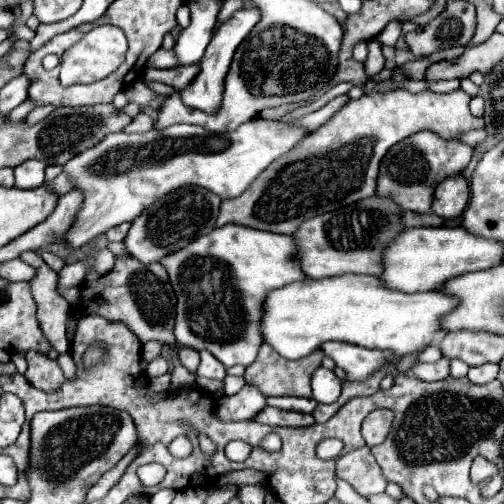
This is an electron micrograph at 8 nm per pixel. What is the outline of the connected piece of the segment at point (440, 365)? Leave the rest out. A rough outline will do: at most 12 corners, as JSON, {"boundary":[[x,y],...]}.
{"boundary":[[448,358],[434,364],[416,364],[414,376],[424,382],[440,382],[450,376]]}

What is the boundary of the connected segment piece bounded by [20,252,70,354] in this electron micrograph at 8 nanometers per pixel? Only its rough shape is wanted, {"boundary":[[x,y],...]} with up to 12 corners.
{"boundary":[[36,252],[20,258],[36,268],[30,290],[36,318],[52,348],[68,352],[70,304],[56,292],[58,274]]}

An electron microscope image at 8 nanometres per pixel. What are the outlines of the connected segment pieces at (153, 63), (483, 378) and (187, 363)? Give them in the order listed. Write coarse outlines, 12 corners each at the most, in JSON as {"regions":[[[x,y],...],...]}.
{"regions":[[[160,48],[148,58],[150,68],[178,66],[174,50]],[[498,364],[470,368],[472,384],[488,384],[498,374]],[[194,348],[180,350],[180,362],[186,370],[196,372],[200,354]]]}

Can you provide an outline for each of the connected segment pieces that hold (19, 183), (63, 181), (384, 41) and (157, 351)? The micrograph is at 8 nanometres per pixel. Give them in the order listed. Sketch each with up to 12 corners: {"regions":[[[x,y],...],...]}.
{"regions":[[[26,160],[14,168],[16,188],[44,184],[42,160]],[[66,172],[46,182],[48,190],[56,190],[62,196],[70,190]],[[390,22],[376,38],[382,46],[394,46],[402,26]],[[148,342],[142,346],[142,358],[152,362],[162,354],[160,342]]]}

